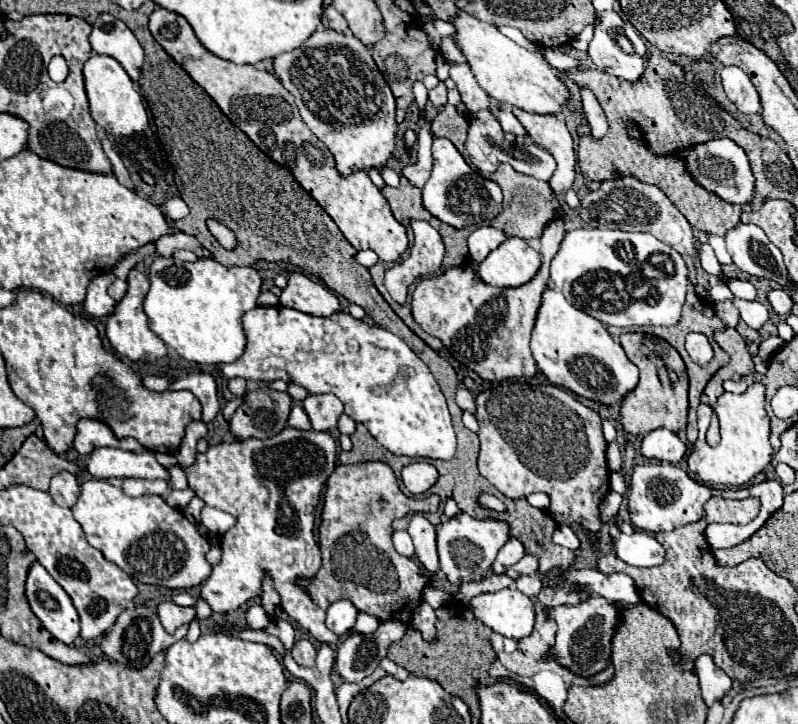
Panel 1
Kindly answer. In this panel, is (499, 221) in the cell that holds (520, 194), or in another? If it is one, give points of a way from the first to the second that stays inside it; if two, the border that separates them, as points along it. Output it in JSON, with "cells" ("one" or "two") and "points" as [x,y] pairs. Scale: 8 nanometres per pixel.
{"cells":"one","points":[[514,211]]}

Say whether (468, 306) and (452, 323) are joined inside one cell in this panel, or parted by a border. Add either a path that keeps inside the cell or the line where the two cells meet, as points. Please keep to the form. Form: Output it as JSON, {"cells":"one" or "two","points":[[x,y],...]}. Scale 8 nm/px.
{"cells":"one","points":[[459,323]]}

